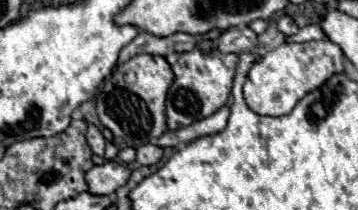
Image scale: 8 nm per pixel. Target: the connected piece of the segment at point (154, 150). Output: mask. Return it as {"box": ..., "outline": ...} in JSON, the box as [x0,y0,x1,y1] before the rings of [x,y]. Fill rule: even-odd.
{"box":[136,144,162,166],"outline":[[[144,144],[136,150],[136,164],[140,166],[152,166],[158,164],[158,160],[162,158],[162,148],[154,146],[154,144]]]}

